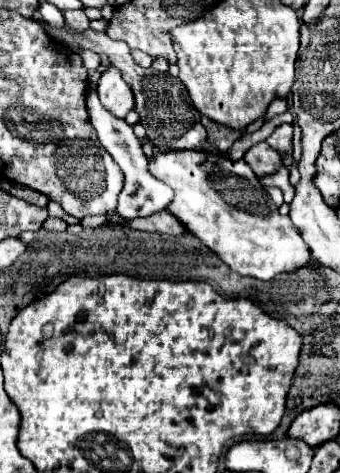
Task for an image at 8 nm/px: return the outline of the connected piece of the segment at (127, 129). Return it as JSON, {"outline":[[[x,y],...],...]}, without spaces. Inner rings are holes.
{"outline":[[[89,88],[89,92],[87,92],[87,112],[89,112],[93,128],[97,130],[99,142],[113,156],[113,160],[119,164],[119,168],[125,174],[125,186],[123,186],[123,190],[119,194],[117,214],[121,218],[125,218],[125,220],[135,220],[135,218],[145,218],[145,216],[151,216],[151,214],[167,210],[169,204],[173,202],[173,190],[167,184],[163,184],[161,180],[157,180],[155,176],[151,176],[149,160],[147,160],[147,156],[143,152],[141,142],[133,134],[133,128],[125,120],[115,118],[109,110],[103,108],[95,88]]]}

